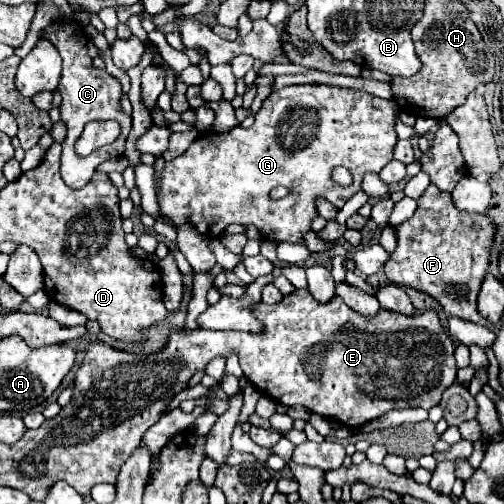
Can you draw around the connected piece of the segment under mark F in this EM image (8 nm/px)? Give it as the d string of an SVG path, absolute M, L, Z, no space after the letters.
M428 185L426 191L422 193L422 197L418 199L418 209L416 213L394 227L396 231L396 249L390 255L388 263L384 265L384 273L386 277L398 285L398 287L412 287L416 291L428 293L432 295L442 309L446 311L446 315L454 315L472 323L482 321L482 317L476 311L476 297L482 285L482 279L488 271L488 255L490 255L490 247L494 241L494 225L488 219L488 215L480 215L480 213L460 213L454 205L452 205L452 197L450 193L444 193L440 189L436 189L434 185Z

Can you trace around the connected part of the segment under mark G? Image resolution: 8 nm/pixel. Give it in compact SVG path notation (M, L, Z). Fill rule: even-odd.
M312 85L312 101L304 103L296 97L278 101L268 97L256 113L256 123L250 129L236 127L226 133L200 133L182 155L164 165L158 177L158 213L170 219L176 227L190 223L206 239L218 239L224 235L228 225L242 223L258 227L266 241L302 243L302 235L310 231L310 223L318 215L314 205L318 195L326 197L334 207L344 207L344 203L360 191L364 173L380 173L380 169L392 161L392 149L398 141L394 131L396 111L398 107L394 101L380 99L366 91L330 85ZM338 165L352 173L352 185L344 187L332 181L332 169ZM278 185L288 187L290 193L284 199L274 201L268 197L268 191Z

